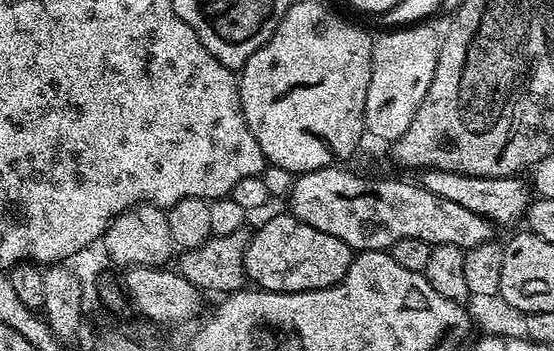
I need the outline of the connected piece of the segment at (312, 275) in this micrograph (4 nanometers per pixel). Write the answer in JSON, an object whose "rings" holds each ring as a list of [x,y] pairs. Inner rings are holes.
{"rings":[[[283,212],[268,219],[258,231],[255,229],[251,233],[244,268],[247,279],[261,289],[295,294],[332,288],[344,280],[355,257],[355,251],[344,244],[344,240],[336,240],[336,236],[328,236],[328,232],[320,232],[320,228],[312,228],[298,221],[293,214]]]}

